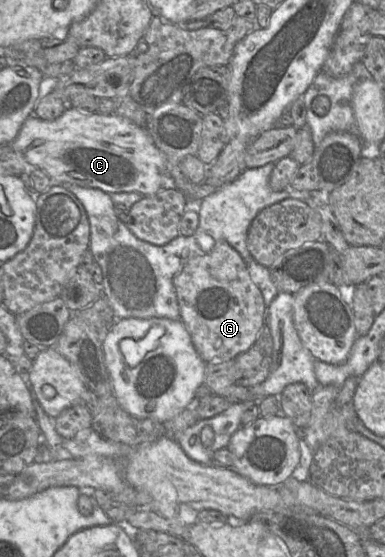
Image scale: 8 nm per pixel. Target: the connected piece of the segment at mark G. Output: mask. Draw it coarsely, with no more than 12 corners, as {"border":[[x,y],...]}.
{"border":[[227,242],[175,276],[207,364],[249,351],[267,306]]}

